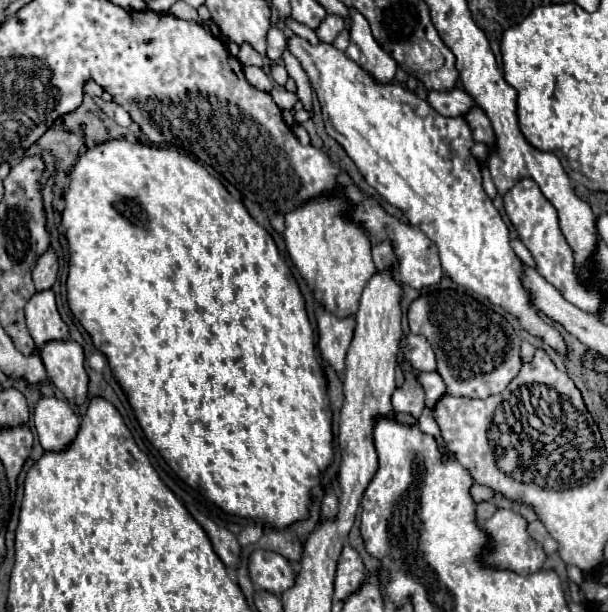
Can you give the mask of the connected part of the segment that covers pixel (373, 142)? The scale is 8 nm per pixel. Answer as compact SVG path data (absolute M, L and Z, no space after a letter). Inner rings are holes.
M292 34L288 40L286 40L286 48L290 50L290 54L294 54L296 58L298 58L298 62L302 64L302 68L304 68L304 72L308 74L308 80L310 80L310 86L312 86L312 90L316 92L316 98L318 98L318 102L320 102L320 108L322 108L322 118L324 118L324 126L326 126L326 132L346 150L346 154L352 158L352 162L358 166L358 170L362 172L362 176L364 176L364 180L384 198L384 200L388 200L394 208L400 208L402 212L404 212L404 216L408 218L408 222L412 224L412 226L418 226L436 246L438 246L438 254L440 254L440 262L442 262L442 270L456 282L456 284L460 284L460 286L464 286L464 288L468 288L468 290L472 290L472 292L476 292L476 294L480 294L480 296L484 296L484 298L488 298L492 304L498 304L498 306L502 306L506 312L510 312L512 316L516 316L518 320L520 320L520 324L522 324L522 328L526 328L530 334L534 334L534 336L538 336L538 338L542 338L548 346L552 346L556 352L560 352L560 354L566 354L566 344L564 344L564 340L562 340L562 336L560 336L560 332L556 330L556 328L552 328L552 326L548 326L544 320L542 320L542 316L532 308L532 302L530 302L530 296L526 294L526 290L524 290L524 286L522 286L522 262L520 262L520 258L514 254L514 250L510 248L510 236L508 236L508 226L502 222L502 218L500 218L500 214L498 214L498 210L492 206L492 200L484 194L484 190L482 190L482 174L480 174L480 166L478 166L478 162L476 162L476 158L470 154L470 146L474 144L474 140L472 140L472 132L470 132L470 126L468 126L468 122L464 120L464 118L442 118L426 100L422 100L422 98L418 98L414 92L410 92L410 90L404 90L402 86L398 86L398 84L386 84L386 86L382 86L382 84L378 84L378 82L374 82L374 78L370 78L370 74L366 74L366 70L362 70L356 62L350 62L350 58L346 58L346 54L344 52L340 52L340 50L336 50L332 44L318 44L318 46L312 46L308 40L304 40L304 38L300 38L300 36L296 36L296 34Z

